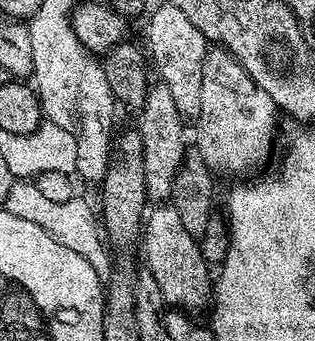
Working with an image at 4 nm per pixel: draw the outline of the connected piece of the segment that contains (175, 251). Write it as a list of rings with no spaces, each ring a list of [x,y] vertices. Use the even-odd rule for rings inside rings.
[[[158,204],[144,219],[144,229],[140,235],[140,251],[146,257],[145,269],[160,287],[166,306],[187,312],[205,311],[212,302],[212,270],[207,266],[199,239],[194,238],[184,228],[180,212],[172,204]]]

